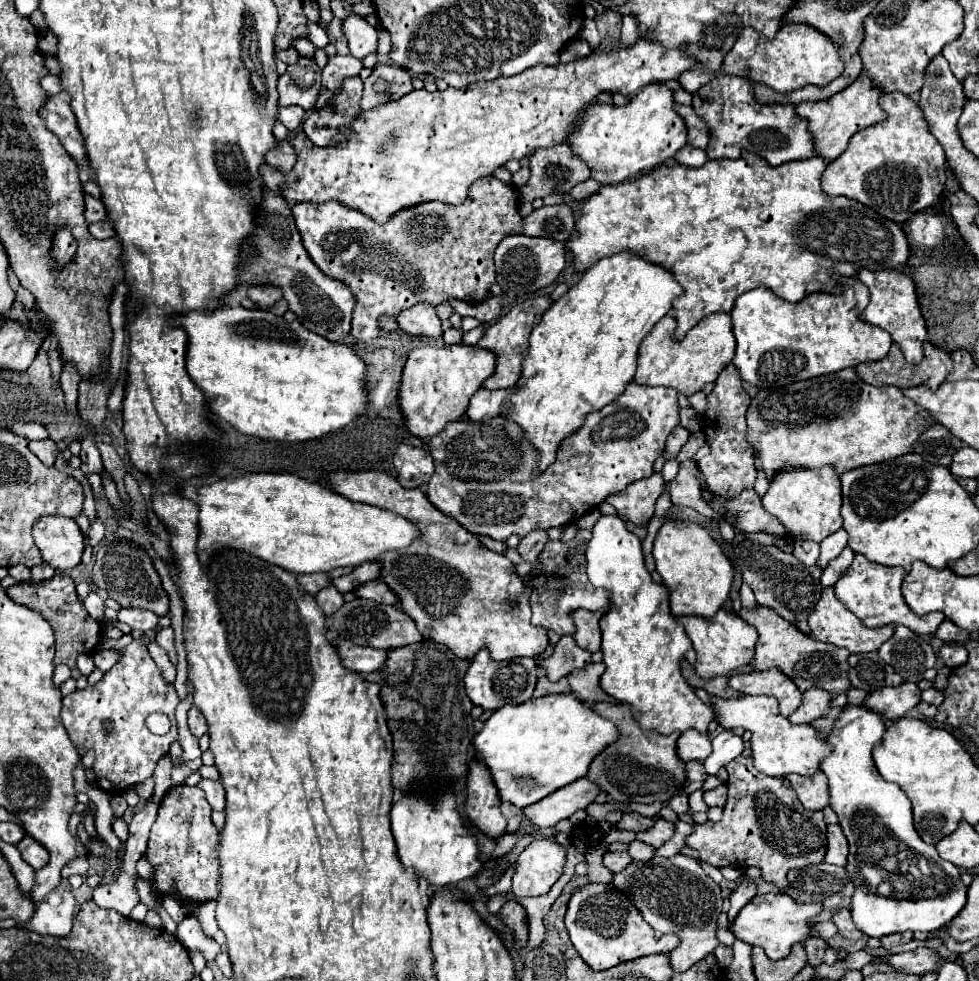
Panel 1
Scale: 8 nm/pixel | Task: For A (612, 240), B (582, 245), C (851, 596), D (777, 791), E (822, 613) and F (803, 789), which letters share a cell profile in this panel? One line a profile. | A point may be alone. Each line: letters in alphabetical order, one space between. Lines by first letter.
A B
C
D
E
F

